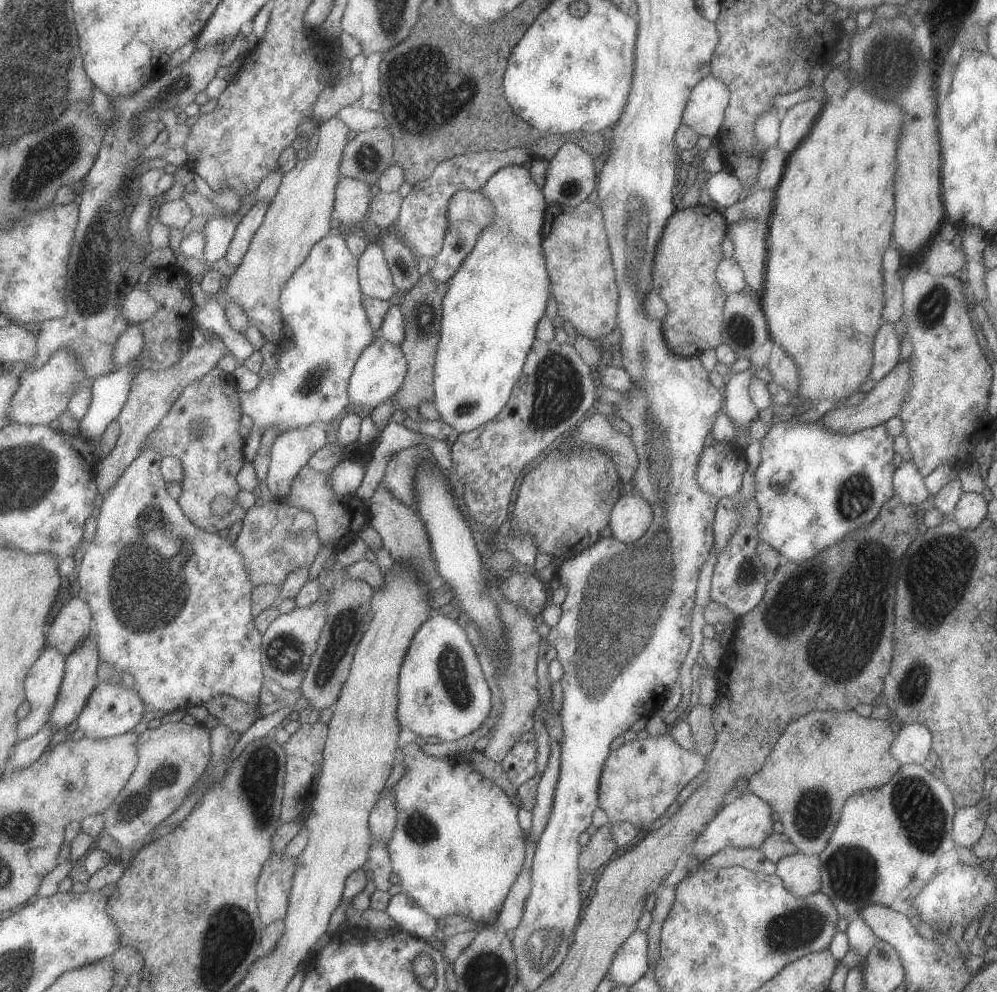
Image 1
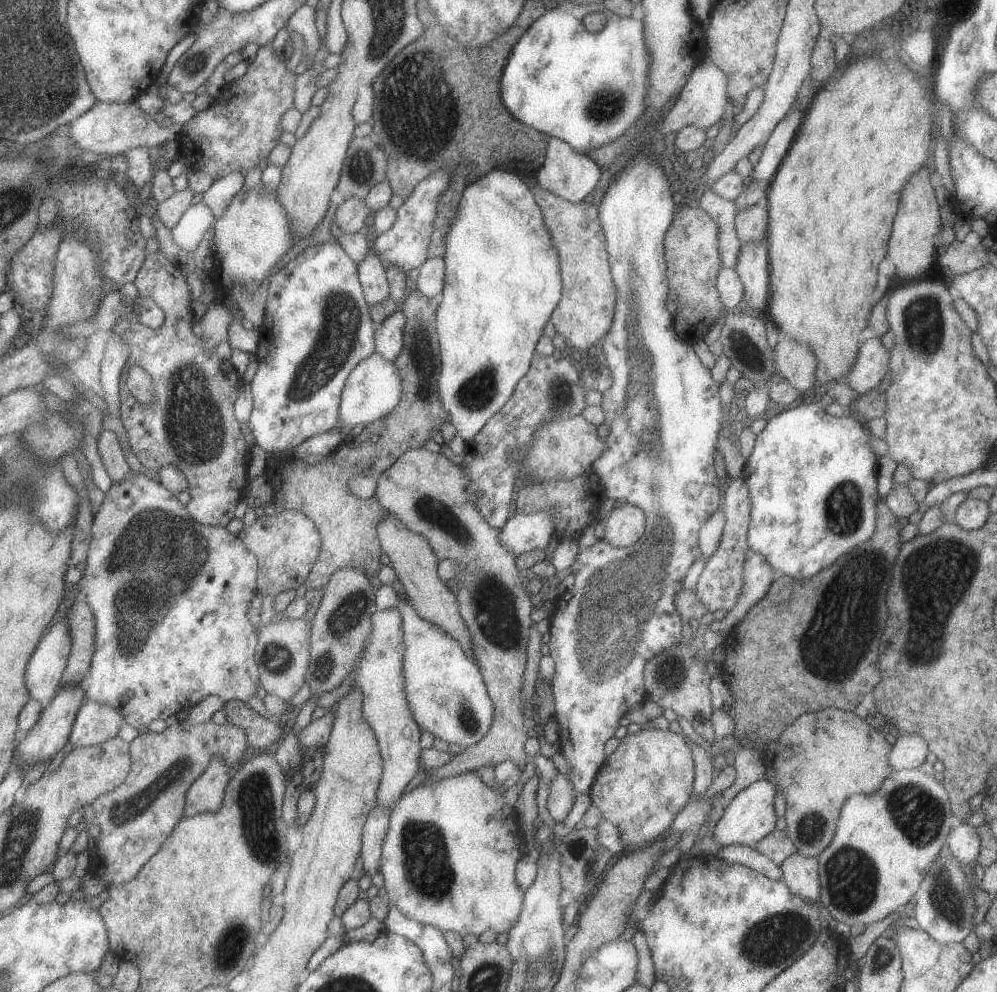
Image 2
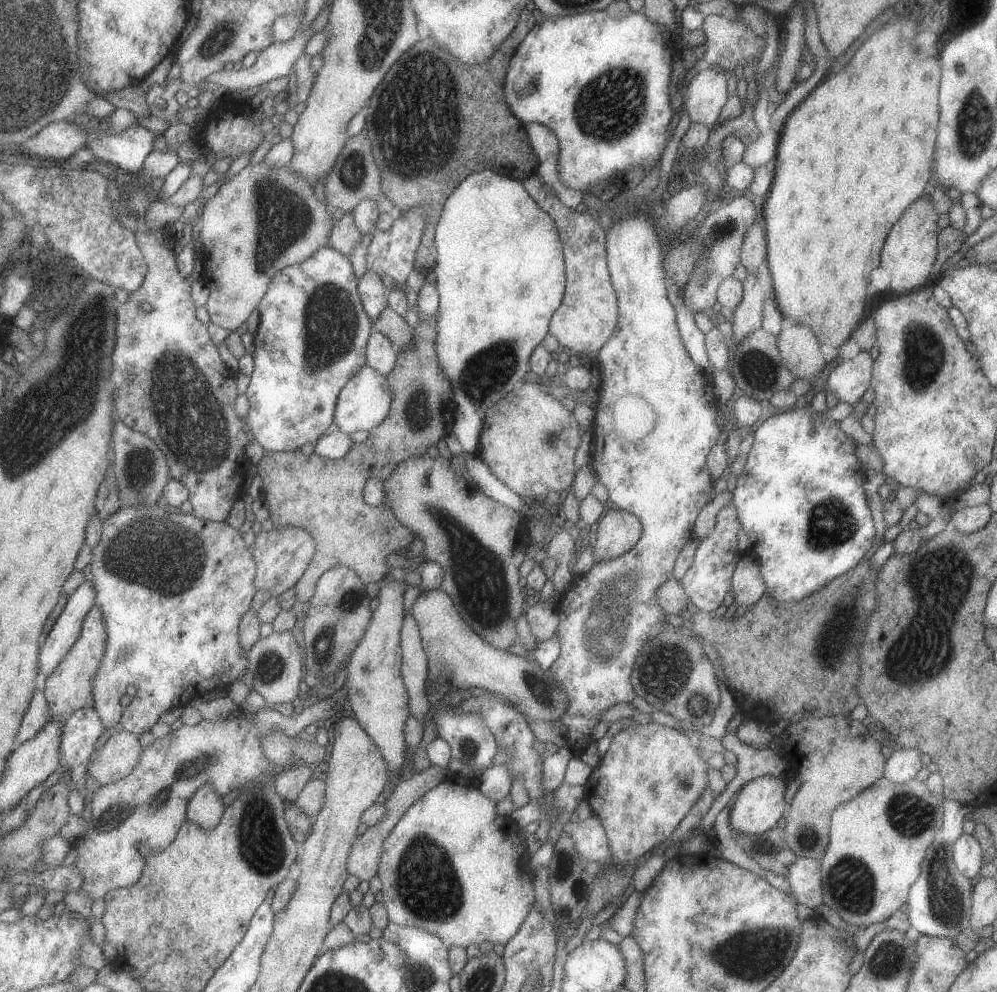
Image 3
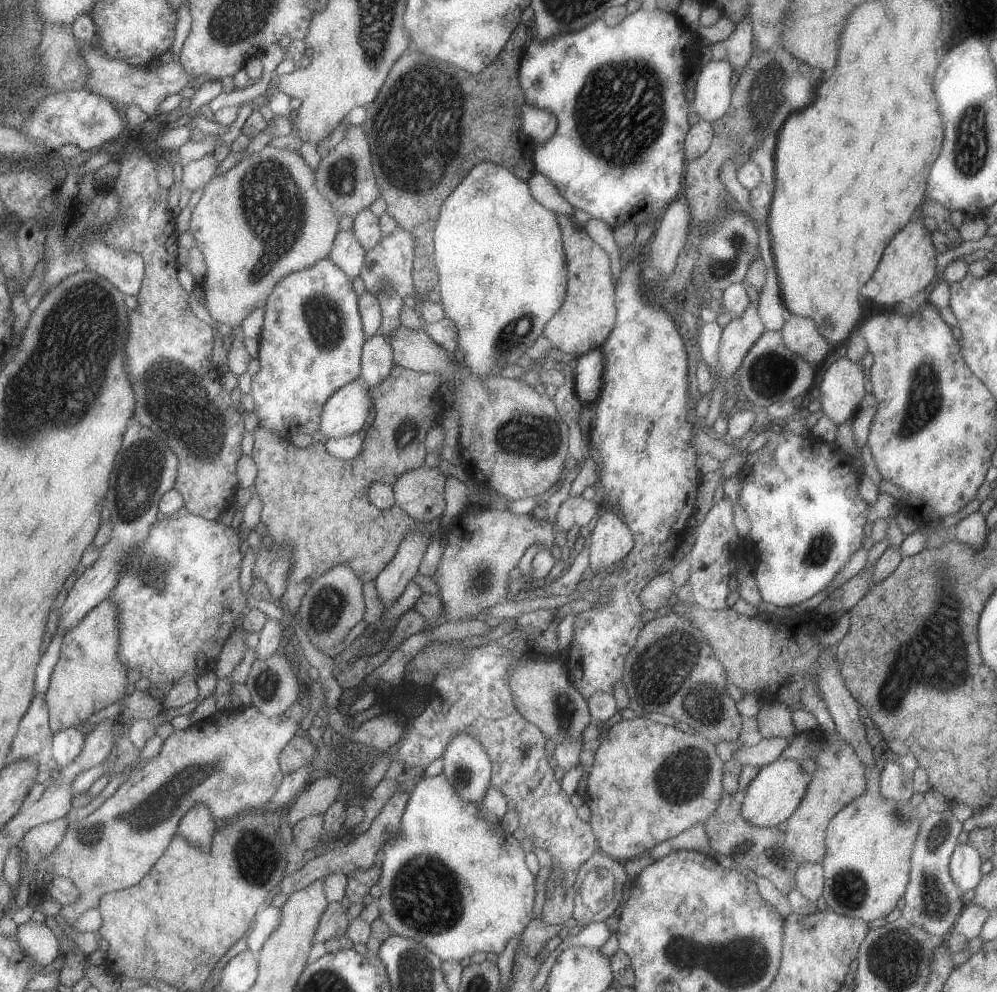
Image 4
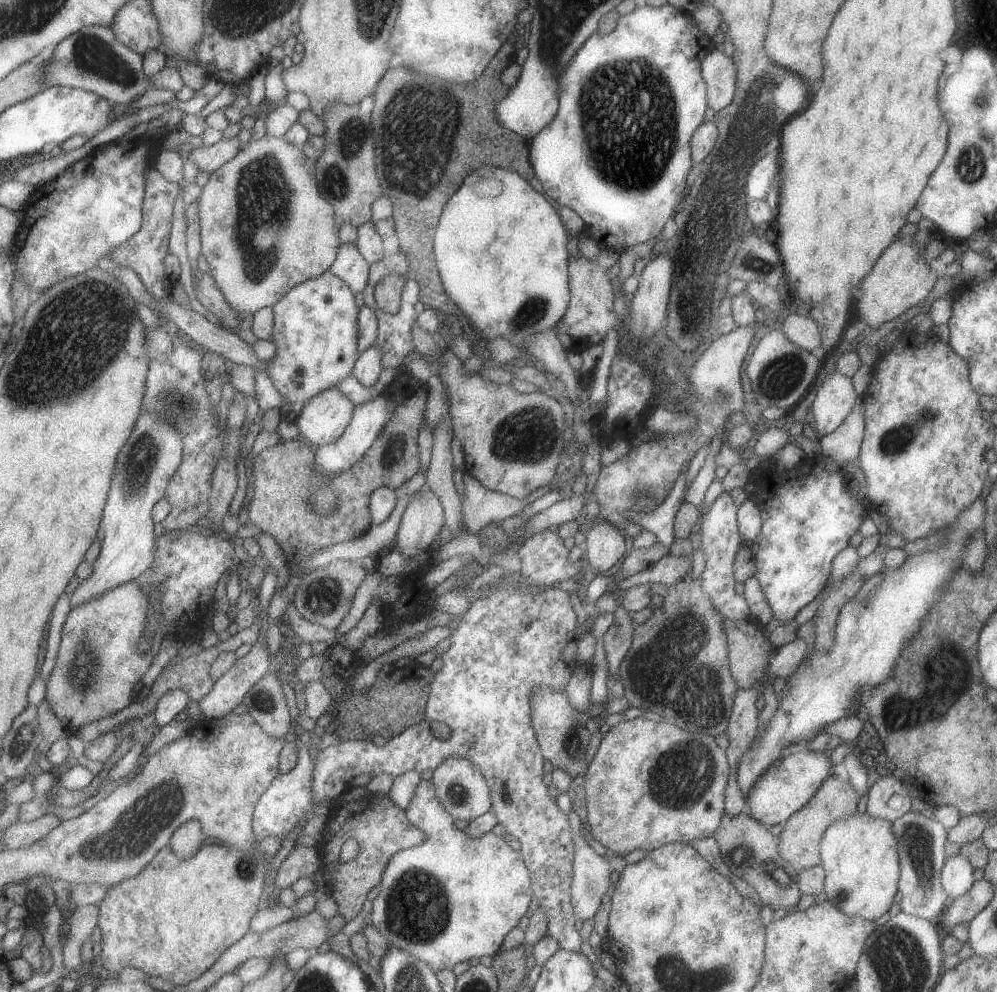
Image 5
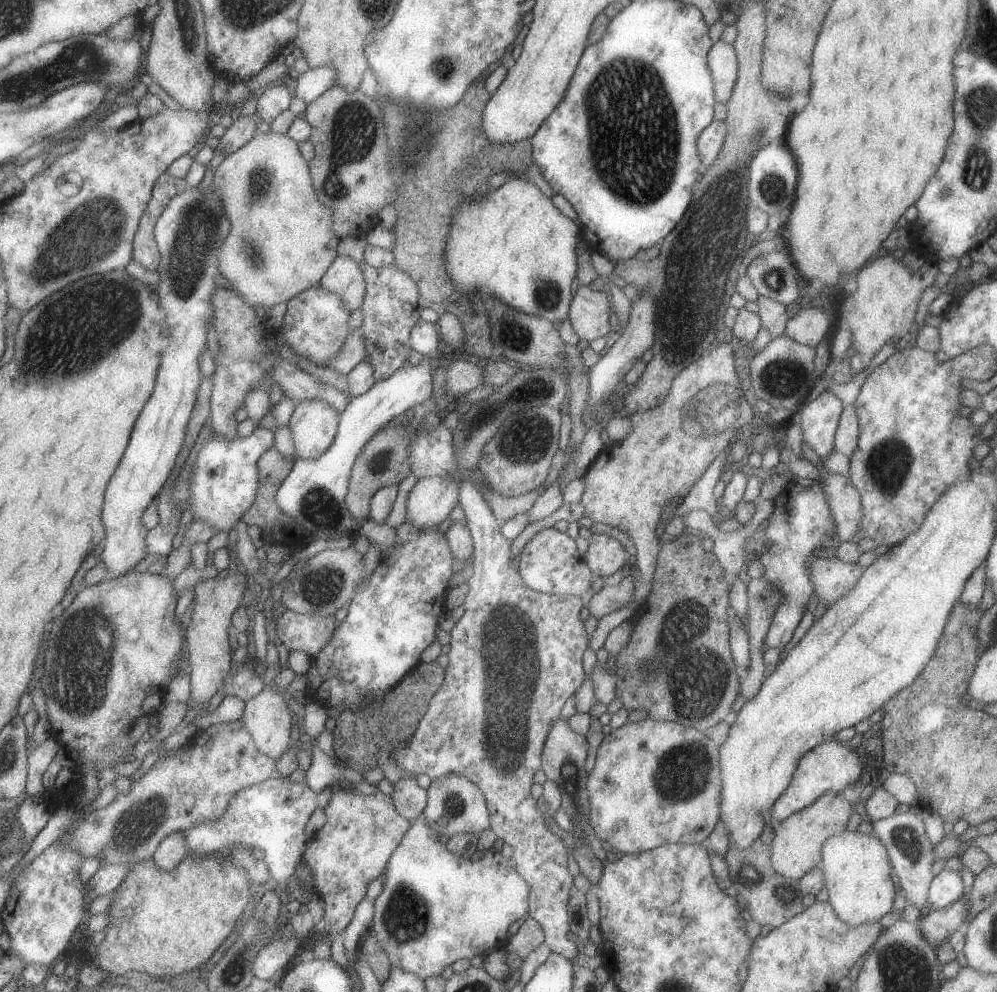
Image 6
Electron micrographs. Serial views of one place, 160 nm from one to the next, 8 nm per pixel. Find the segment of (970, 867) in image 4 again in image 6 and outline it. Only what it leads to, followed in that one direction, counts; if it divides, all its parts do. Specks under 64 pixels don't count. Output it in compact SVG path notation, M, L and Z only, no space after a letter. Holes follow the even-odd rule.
M944 868L933 878L925 911L941 909L963 896L966 889L959 871L960 869L953 871Z

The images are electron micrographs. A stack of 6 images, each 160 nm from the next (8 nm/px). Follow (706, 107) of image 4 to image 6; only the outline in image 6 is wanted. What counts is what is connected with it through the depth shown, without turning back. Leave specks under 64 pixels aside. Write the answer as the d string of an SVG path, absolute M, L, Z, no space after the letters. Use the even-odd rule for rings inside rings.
M723 40L712 45L707 63L713 78L715 101L727 104L737 79L739 62L735 48Z

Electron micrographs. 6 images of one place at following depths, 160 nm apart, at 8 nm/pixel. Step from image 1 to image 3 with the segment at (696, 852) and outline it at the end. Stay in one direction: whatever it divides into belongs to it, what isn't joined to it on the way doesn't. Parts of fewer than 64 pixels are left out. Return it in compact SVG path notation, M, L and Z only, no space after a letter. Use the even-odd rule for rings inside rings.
M766 775L747 782L739 790L738 797L731 806L729 825L731 830L742 835L760 835L776 827L778 819L789 806L784 800L787 787L783 780Z

